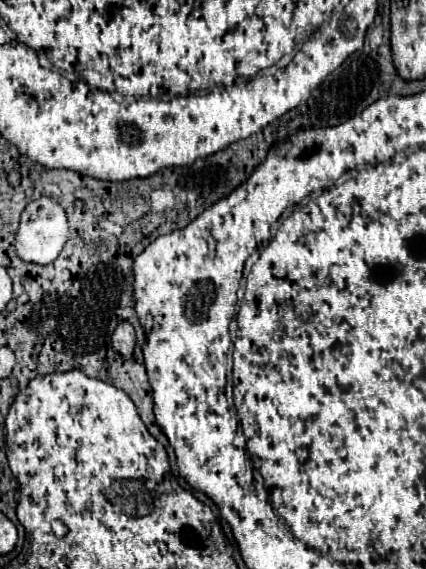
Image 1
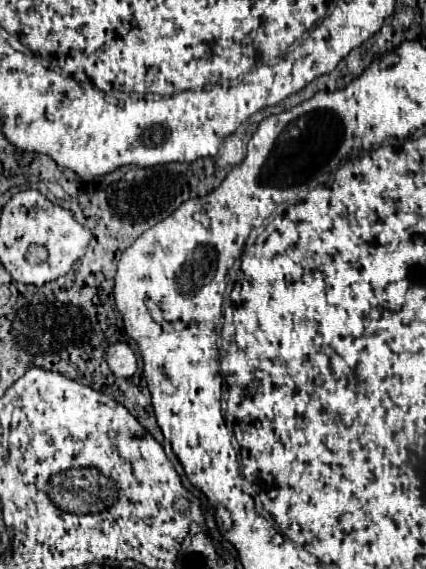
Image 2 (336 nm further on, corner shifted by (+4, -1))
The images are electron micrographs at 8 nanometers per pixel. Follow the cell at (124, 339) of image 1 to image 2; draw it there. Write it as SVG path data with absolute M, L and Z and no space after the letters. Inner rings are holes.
M118 341L108 347L106 361L116 377L132 377L136 373L136 355L124 341Z

